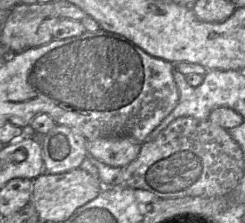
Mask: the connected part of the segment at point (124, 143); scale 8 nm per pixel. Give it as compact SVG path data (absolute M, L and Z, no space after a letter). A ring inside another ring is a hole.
M103 137L87 140L89 157L111 167L125 167L135 160L142 143L126 137Z

